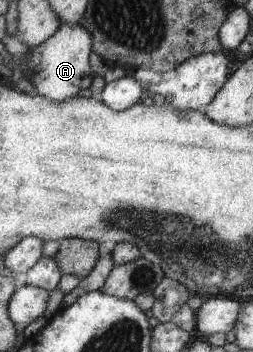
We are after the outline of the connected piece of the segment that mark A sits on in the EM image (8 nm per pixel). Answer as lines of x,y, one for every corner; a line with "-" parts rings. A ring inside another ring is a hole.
71,23
60,24
53,35
28,50
25,59
19,63
21,75
35,88
35,96
45,97
51,102
65,101
77,91
88,88
93,81
94,75
88,62
91,47
91,38
83,27

